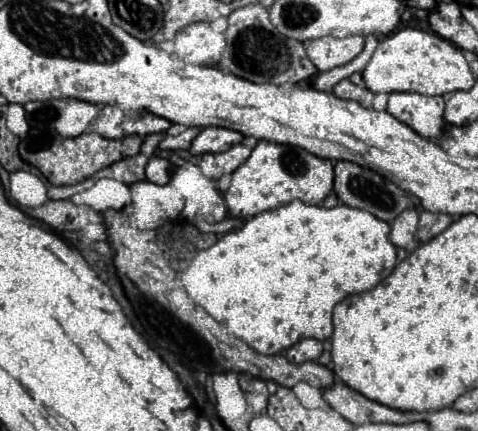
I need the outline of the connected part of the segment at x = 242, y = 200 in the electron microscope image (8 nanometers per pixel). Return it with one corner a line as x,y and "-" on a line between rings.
261,140
253,148
245,164
241,164
233,172
231,186
225,192
225,204
233,216
247,218
247,216
255,216
285,206
291,200
301,200
305,204
321,204
331,190
333,190
331,160
309,154
303,148

